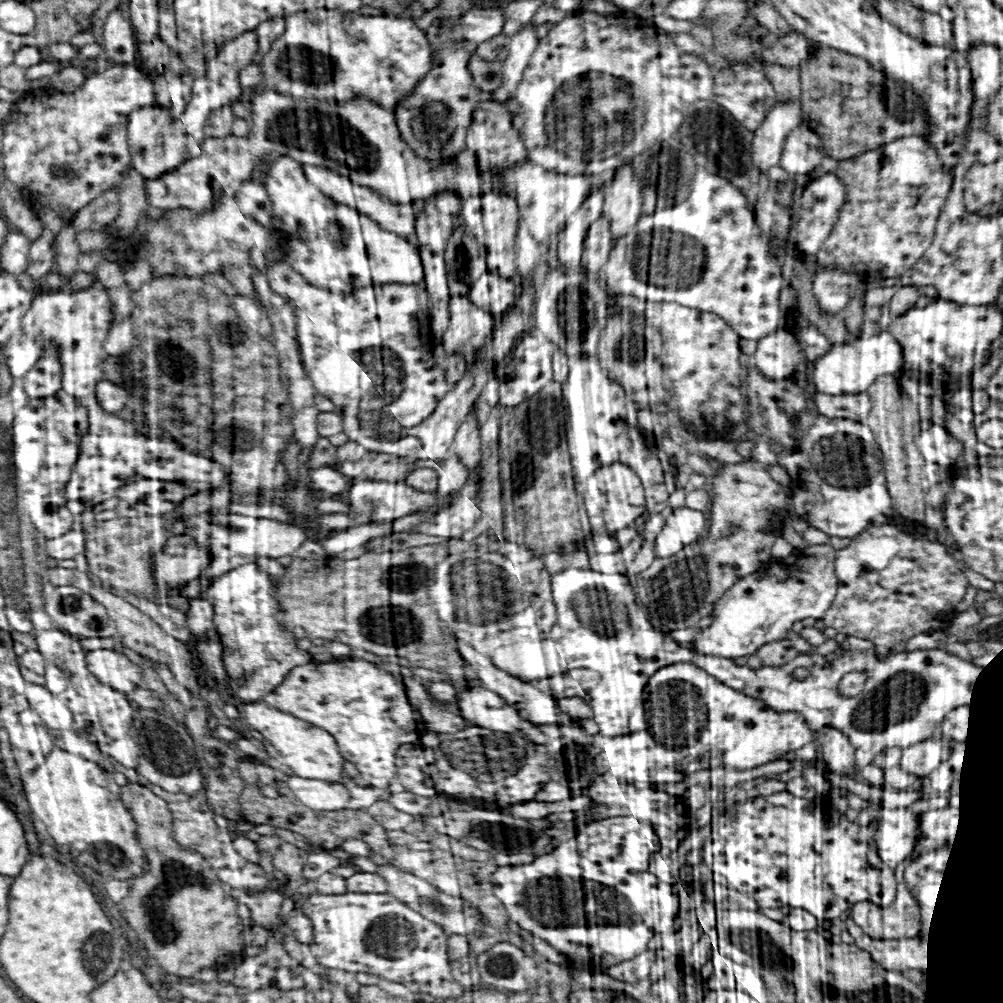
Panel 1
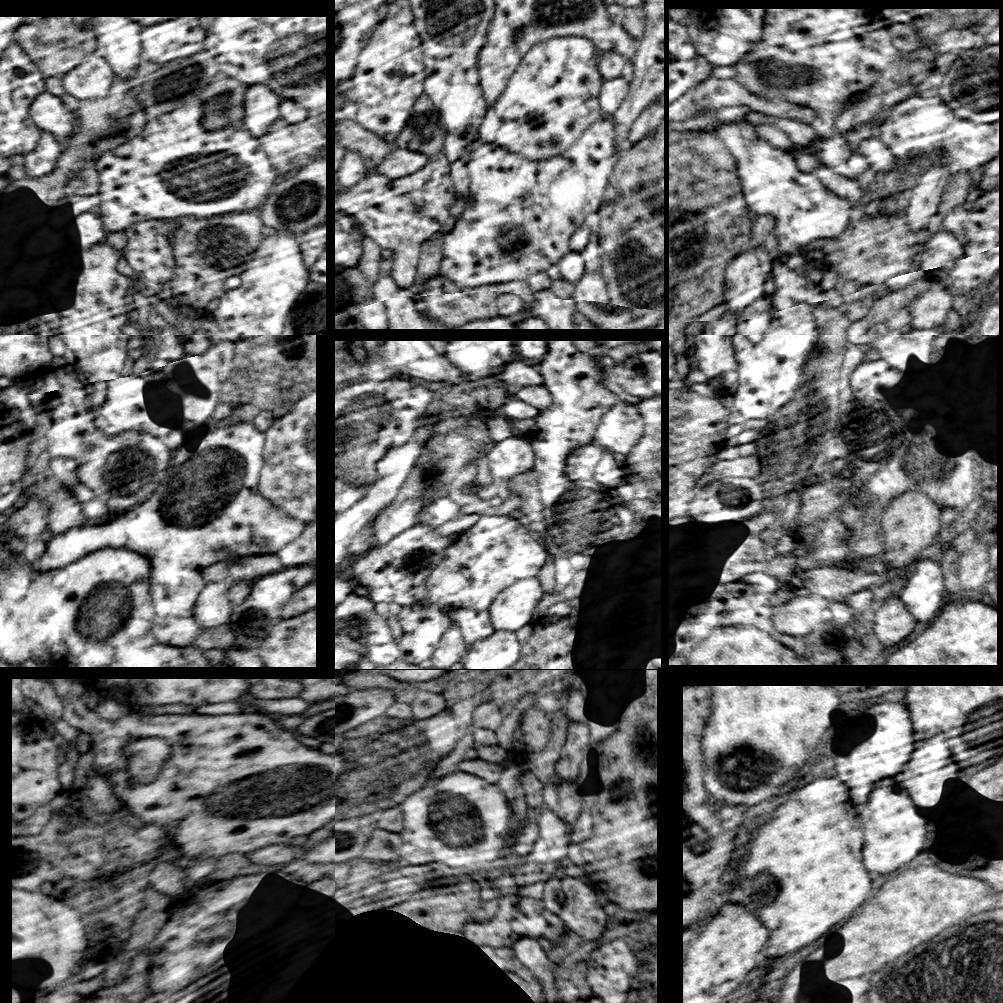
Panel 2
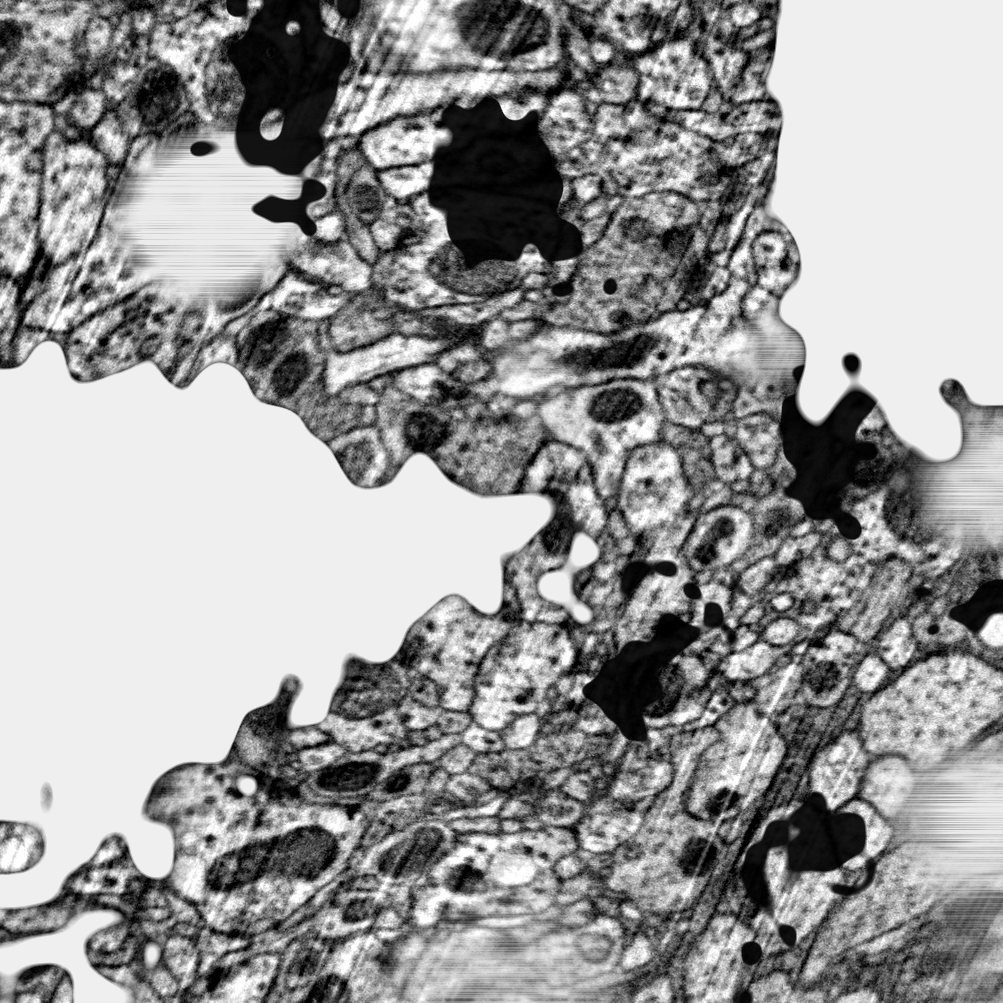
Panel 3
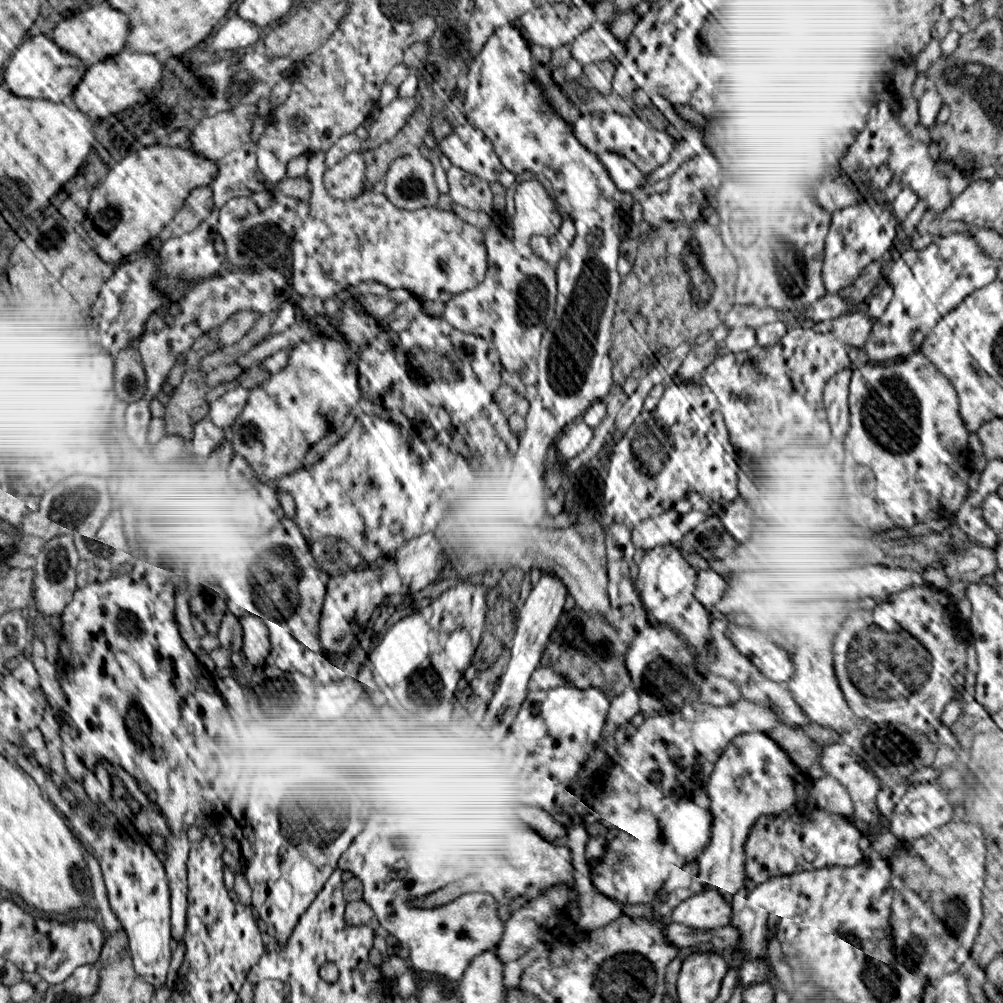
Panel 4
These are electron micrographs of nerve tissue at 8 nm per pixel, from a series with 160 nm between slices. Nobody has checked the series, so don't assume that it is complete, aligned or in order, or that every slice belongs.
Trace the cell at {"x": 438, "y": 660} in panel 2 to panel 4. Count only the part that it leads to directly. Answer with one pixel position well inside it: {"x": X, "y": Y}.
{"x": 381, "y": 488}

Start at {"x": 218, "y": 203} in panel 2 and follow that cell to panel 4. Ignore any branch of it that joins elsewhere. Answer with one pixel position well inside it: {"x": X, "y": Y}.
{"x": 754, "y": 778}

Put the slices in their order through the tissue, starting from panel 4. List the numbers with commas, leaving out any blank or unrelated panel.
4, 3, 1, 2

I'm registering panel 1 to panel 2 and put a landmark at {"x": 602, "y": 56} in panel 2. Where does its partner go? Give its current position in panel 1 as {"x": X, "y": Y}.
{"x": 261, "y": 182}

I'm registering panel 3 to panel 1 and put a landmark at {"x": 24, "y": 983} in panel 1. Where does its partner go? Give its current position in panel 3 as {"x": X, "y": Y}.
{"x": 817, "y": 903}

